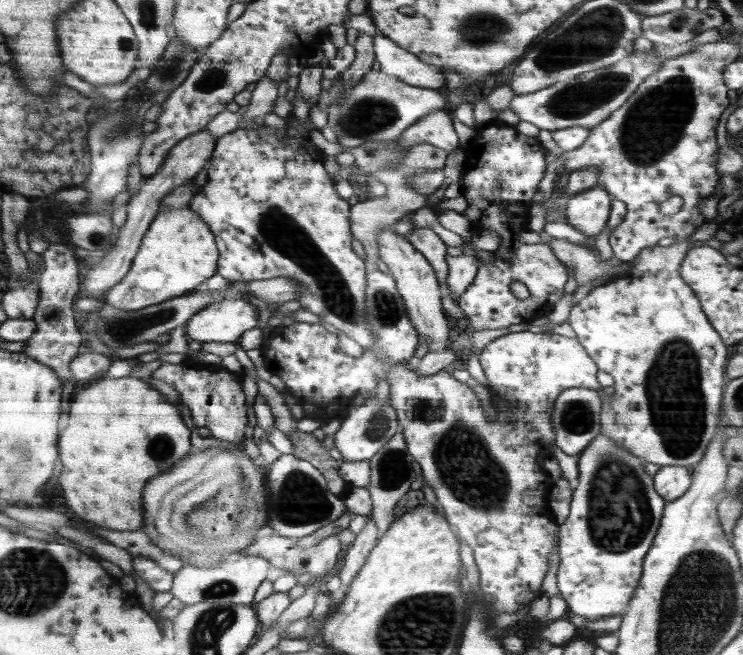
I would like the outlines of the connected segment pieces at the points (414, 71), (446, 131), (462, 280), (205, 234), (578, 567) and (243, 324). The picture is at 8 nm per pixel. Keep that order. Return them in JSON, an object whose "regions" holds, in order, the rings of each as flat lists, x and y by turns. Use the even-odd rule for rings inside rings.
{"regions":[[[377,33,374,36,373,50,375,59,380,63,380,71,396,76,406,84,438,89,446,83,443,71,425,64,382,34]],[[446,110,426,114,418,122,411,124,398,138,398,145,402,145,404,149,422,142,441,148,447,155,458,148,459,138]],[[463,253,460,256,447,256,448,276,446,278,447,288,450,291,450,296,460,295,468,289,474,281,478,271,478,258,474,253]],[[166,207,155,216,155,220,144,235,143,244,133,260,131,270,107,295,107,302,118,310,140,310,168,299,180,297,182,294,189,294,195,289,199,290,205,280,214,276,214,272,218,272,216,270,216,262,219,262,218,244,216,244,215,233,208,227,208,223,204,223,204,219,196,211,192,211,190,207,177,209]],[[600,434,596,436,596,439,588,444,586,450,582,451,577,456,577,468,578,468,578,486,572,491,572,502,570,506,570,514,566,521,560,525,561,536,558,548,560,548,560,565,558,565,558,573,556,573,556,582,560,595,566,600,567,608,572,612,580,615,579,619,588,620,588,622,594,622,598,618,606,618,606,616,618,616,626,613,626,608,632,594,636,592,636,586,640,584,640,578,642,576,642,562,650,546,654,541,657,534,658,527,660,527,660,518,662,518,663,510,666,505,666,501,658,494,654,488,653,477,649,476,646,470,646,461,639,456,634,455,632,451,624,447,617,446,617,442,607,436,607,434]],[[232,294,218,302,214,302,202,311,198,311,190,318,185,326,188,333,188,340,216,341,216,342,236,342,244,334,244,330,256,328,256,308,254,304,244,298,244,295]]]}

